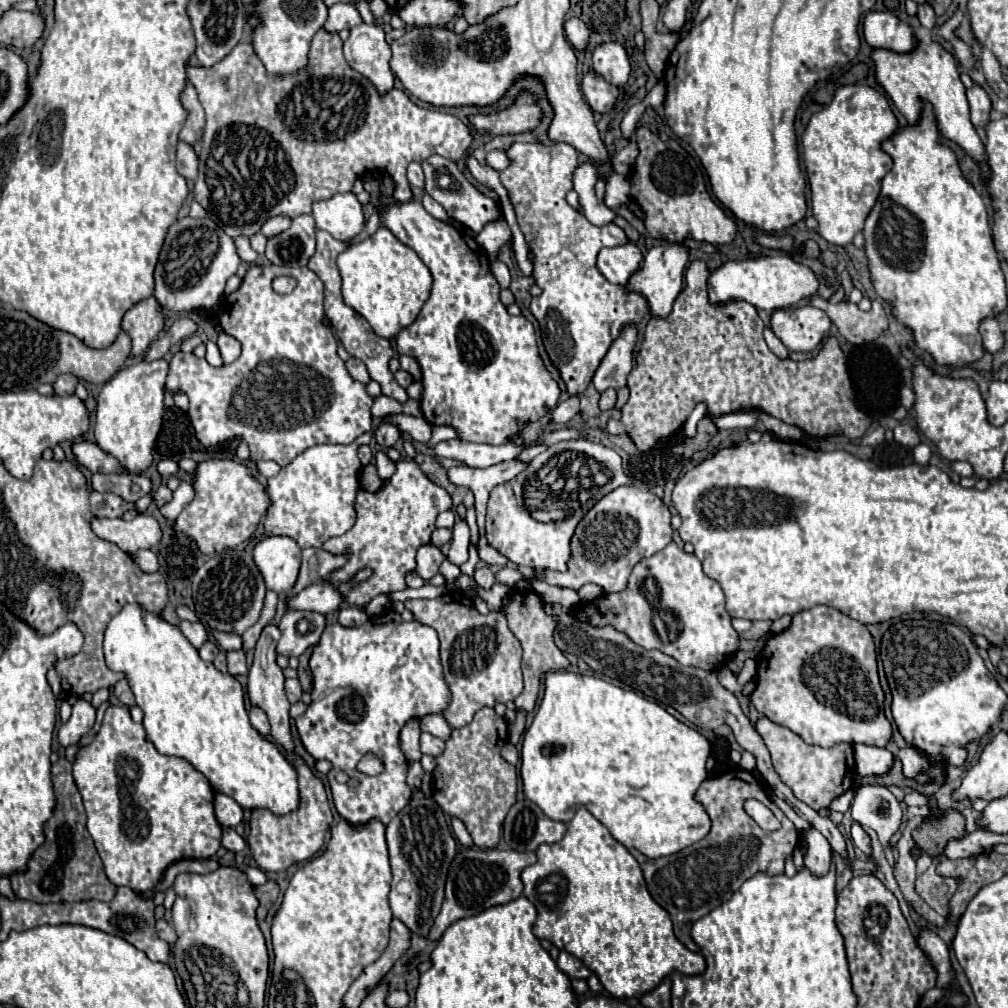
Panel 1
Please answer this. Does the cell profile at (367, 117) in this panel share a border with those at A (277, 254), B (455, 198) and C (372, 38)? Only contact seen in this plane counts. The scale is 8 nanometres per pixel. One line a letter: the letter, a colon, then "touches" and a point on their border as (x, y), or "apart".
A: touches (301, 215)
B: touches (439, 155)
C: touches (362, 75)

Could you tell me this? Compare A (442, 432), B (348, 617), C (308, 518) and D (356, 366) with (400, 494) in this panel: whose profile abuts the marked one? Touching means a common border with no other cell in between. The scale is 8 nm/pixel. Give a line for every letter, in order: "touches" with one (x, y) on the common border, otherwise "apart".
A: apart
B: touches (353, 604)
C: touches (352, 526)
D: apart

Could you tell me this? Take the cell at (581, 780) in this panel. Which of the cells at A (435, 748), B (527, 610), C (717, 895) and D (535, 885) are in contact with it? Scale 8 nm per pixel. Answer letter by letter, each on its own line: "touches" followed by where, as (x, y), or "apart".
A: apart
B: touches (553, 671)
C: touches (690, 844)
D: touches (600, 823)

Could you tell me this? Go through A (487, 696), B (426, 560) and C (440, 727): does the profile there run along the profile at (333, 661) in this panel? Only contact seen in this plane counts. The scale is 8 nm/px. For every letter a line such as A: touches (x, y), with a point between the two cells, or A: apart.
A: touches (439, 660)
B: apart
C: touches (430, 713)

